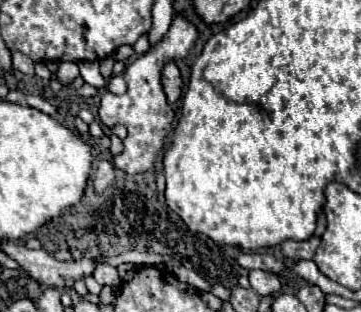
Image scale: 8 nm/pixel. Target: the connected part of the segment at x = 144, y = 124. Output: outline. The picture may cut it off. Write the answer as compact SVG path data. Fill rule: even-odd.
M176 16L172 20L168 34L156 46L152 46L146 54L142 54L130 66L126 66L124 80L128 84L128 92L122 94L122 96L112 96L110 92L106 92L102 96L102 102L100 102L100 108L98 108L98 116L100 116L102 124L106 124L106 126L124 124L128 128L128 136L122 140L124 150L114 156L116 168L120 168L128 174L152 170L154 160L164 146L166 134L168 134L172 118L174 118L174 112L172 112L170 104L166 102L166 94L164 94L162 84L160 84L160 72L162 72L162 66L168 60L186 58L190 48L196 42L196 36L198 36L196 28L186 18Z

